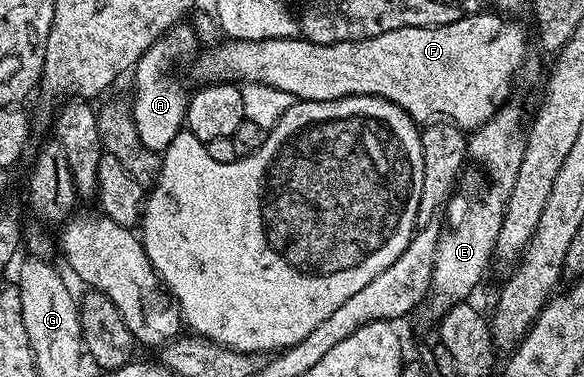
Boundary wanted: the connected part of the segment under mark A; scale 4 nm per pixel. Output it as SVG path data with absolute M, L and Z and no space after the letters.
M180 22L160 37L134 66L135 94L131 97L132 119L135 120L135 130L143 146L157 153L163 152L184 127L188 106L187 90L184 90L182 84L171 74L173 60L192 57L198 49L196 46L197 36L194 30L187 22Z

